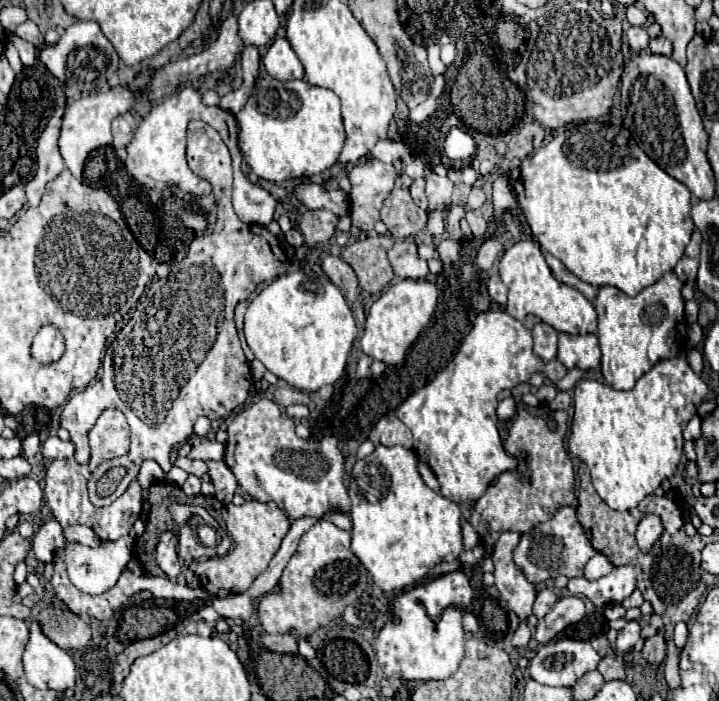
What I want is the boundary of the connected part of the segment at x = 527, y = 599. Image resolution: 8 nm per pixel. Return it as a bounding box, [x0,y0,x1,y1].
[492,531,536,621]

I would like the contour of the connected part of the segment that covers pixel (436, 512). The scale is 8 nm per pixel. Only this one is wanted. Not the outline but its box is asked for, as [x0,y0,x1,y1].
[348,445,463,591]

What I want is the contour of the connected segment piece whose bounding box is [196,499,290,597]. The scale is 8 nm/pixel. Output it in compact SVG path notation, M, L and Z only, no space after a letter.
M250 499L240 507L236 505L228 507L226 527L234 539L234 547L228 551L228 555L218 559L208 559L196 567L200 585L214 597L242 593L252 585L252 581L268 567L270 559L280 549L280 543L290 529L290 519L274 503L260 503L256 499Z

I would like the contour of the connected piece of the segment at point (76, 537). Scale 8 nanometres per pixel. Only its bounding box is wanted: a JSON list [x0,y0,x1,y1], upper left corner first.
[64,525,100,545]

